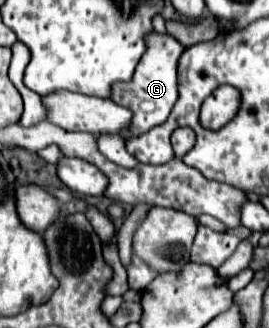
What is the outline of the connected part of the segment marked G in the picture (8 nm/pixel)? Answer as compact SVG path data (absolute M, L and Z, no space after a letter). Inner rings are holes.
M151 31L145 37L145 47L147 47L145 55L141 57L141 63L137 65L133 79L129 79L125 83L113 83L113 91L111 91L111 99L117 105L129 107L129 111L133 111L133 131L129 131L129 135L123 135L125 141L165 123L165 119L169 117L169 113L179 97L179 93L177 93L177 61L185 47L171 35L157 33L157 31Z

